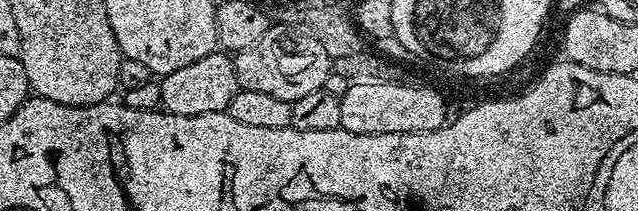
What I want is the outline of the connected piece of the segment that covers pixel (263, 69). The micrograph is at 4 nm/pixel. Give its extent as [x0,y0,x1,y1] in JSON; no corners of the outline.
[232,22,332,102]

